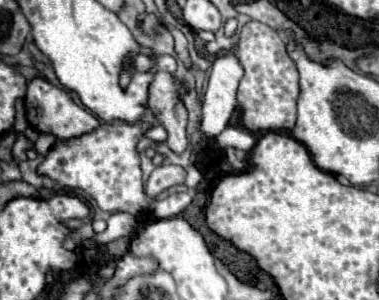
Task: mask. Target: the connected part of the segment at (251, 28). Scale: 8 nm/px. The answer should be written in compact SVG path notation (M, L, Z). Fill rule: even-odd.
M250 20L244 24L234 46L234 56L244 68L244 78L238 88L238 112L240 124L250 130L292 130L296 122L296 100L298 100L298 72L292 62L292 80L290 80L290 56L286 54L286 44L280 34L268 24Z

